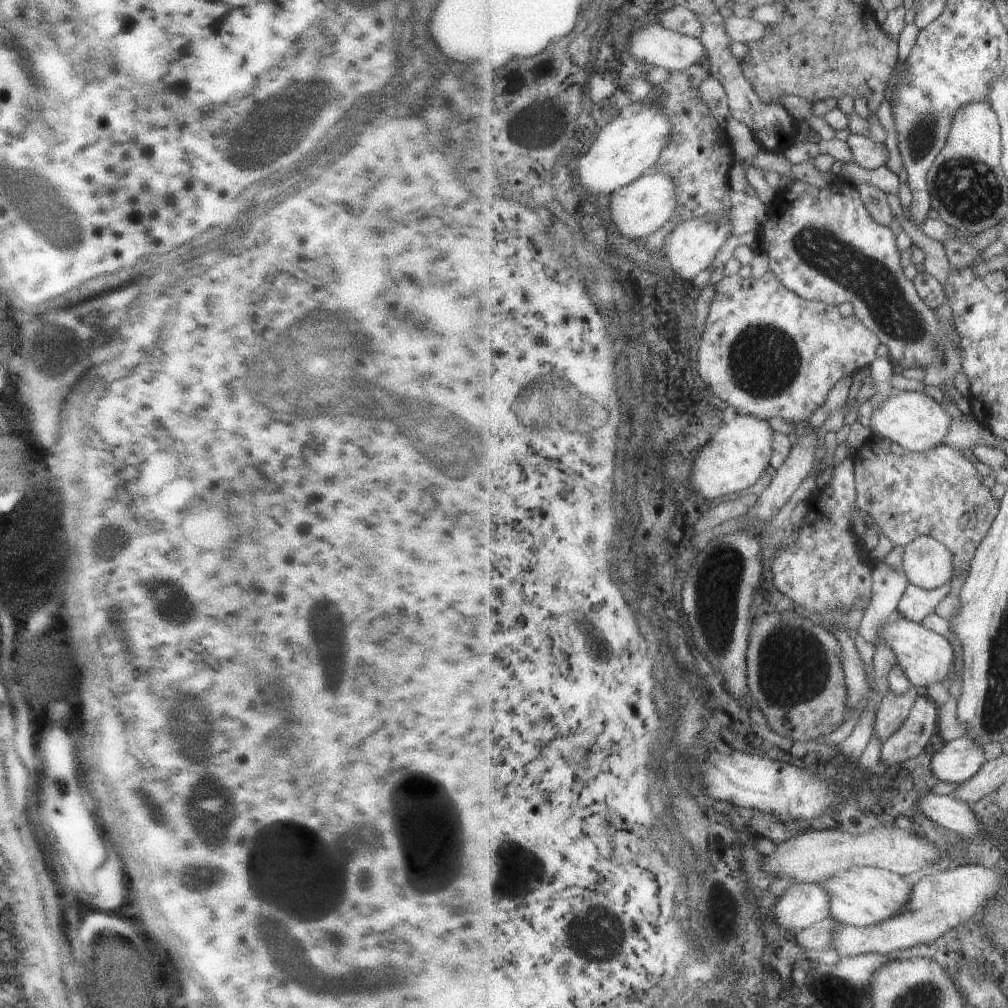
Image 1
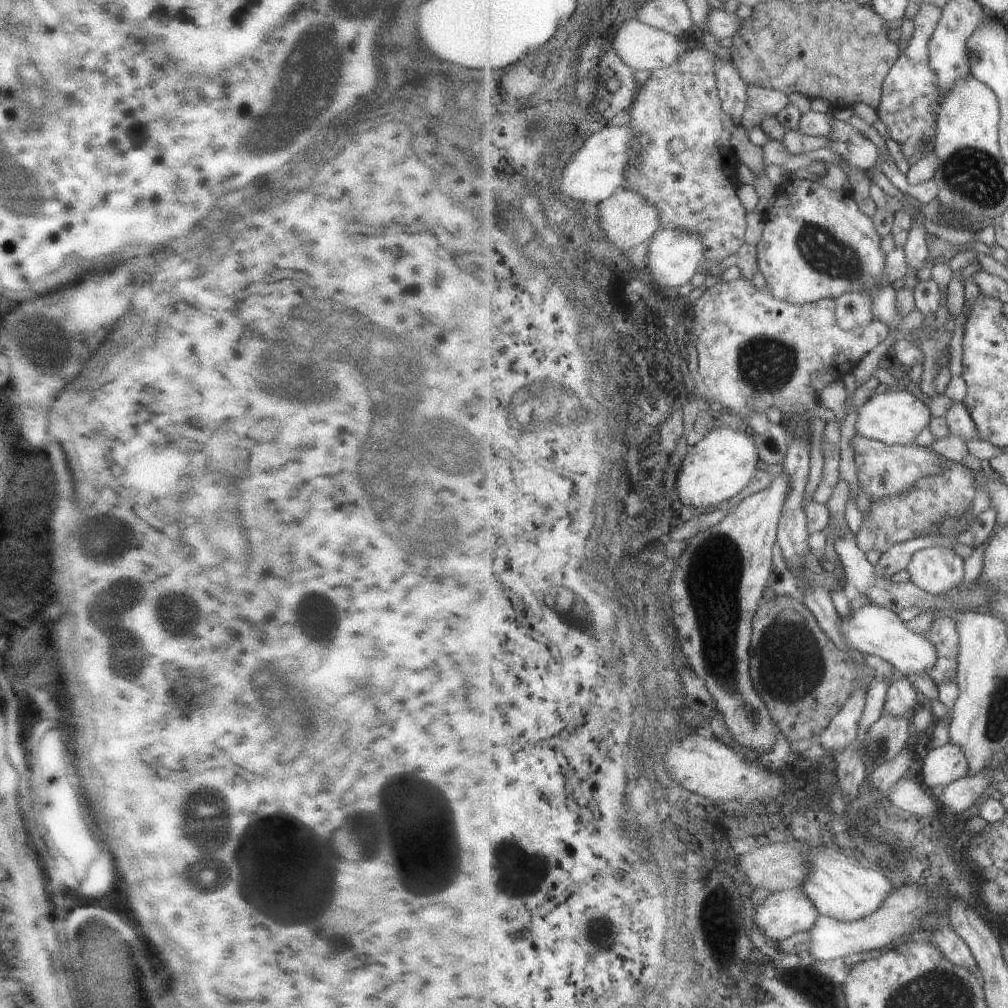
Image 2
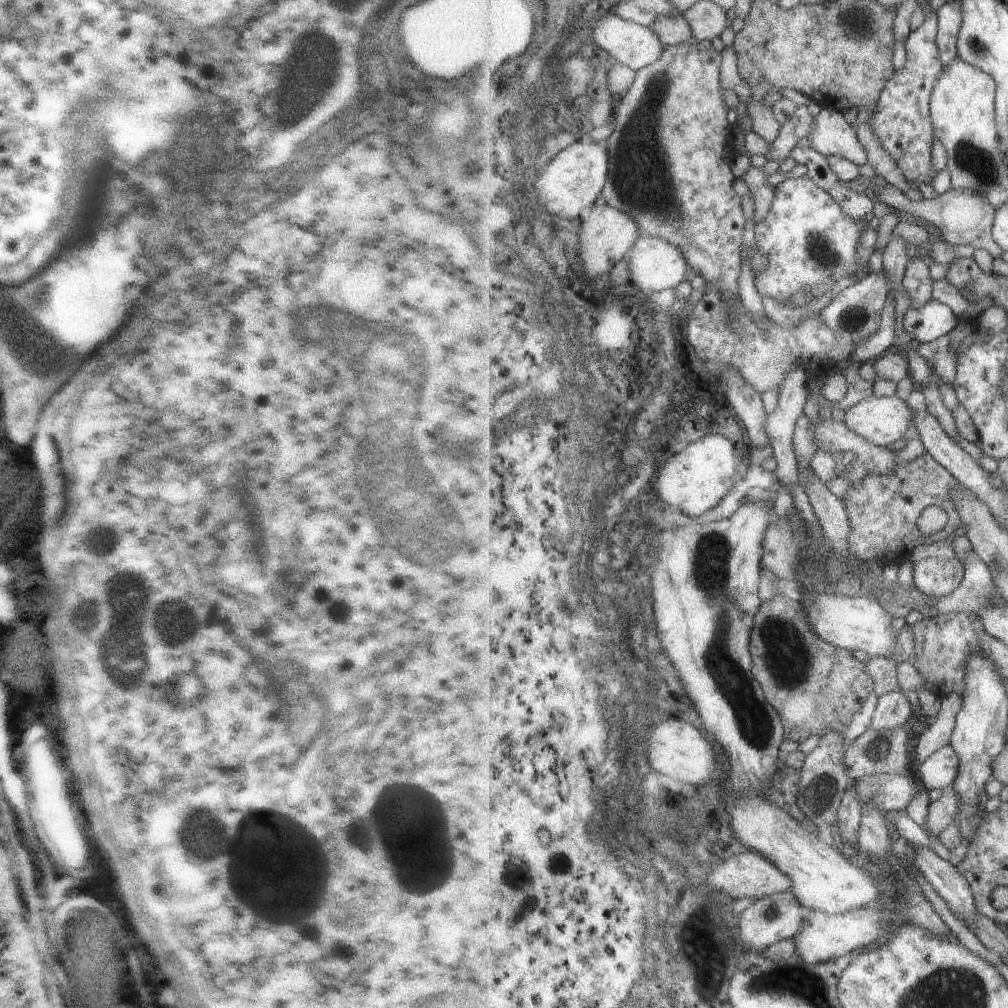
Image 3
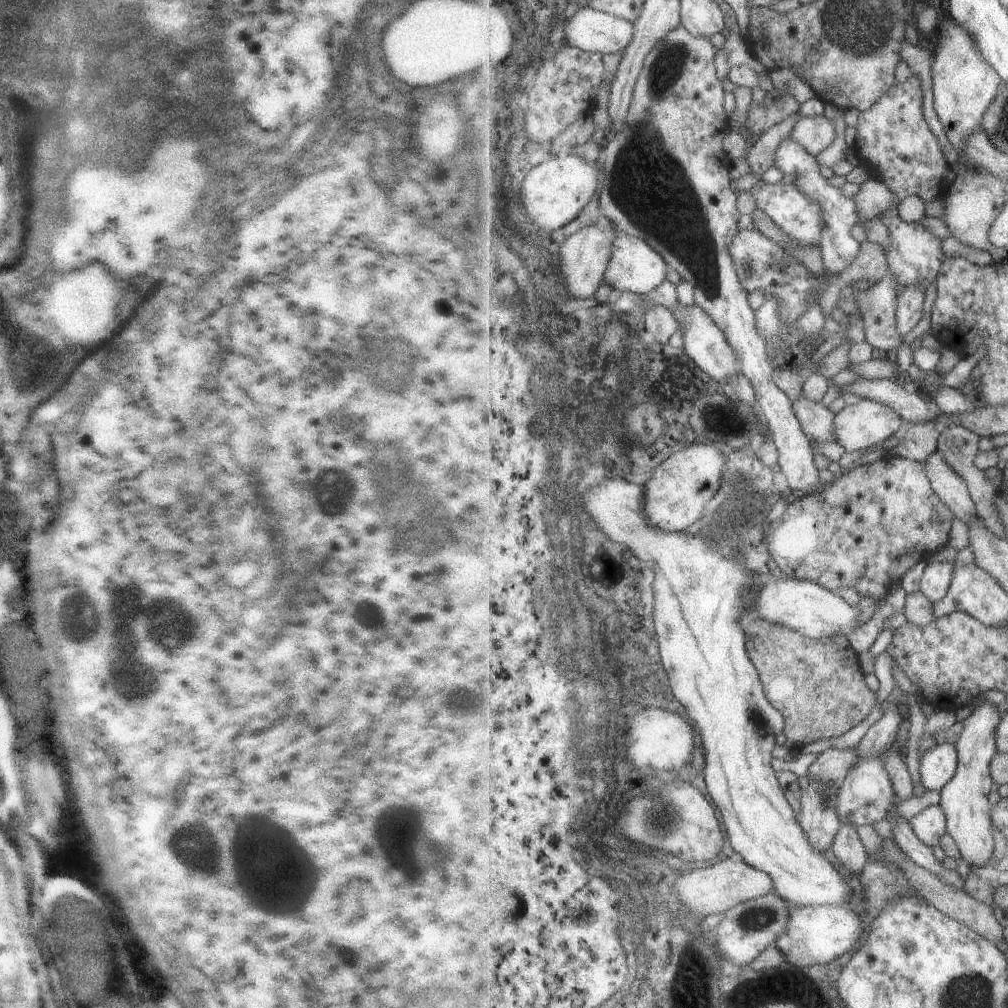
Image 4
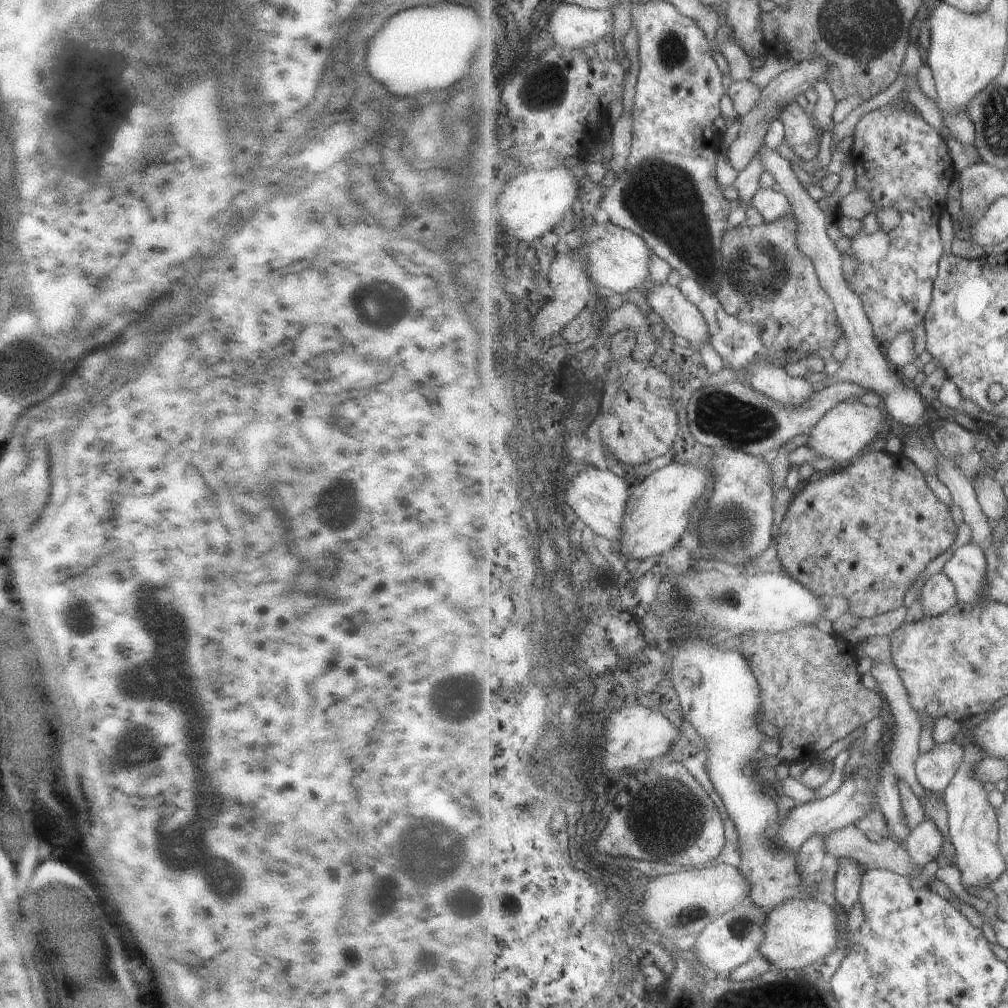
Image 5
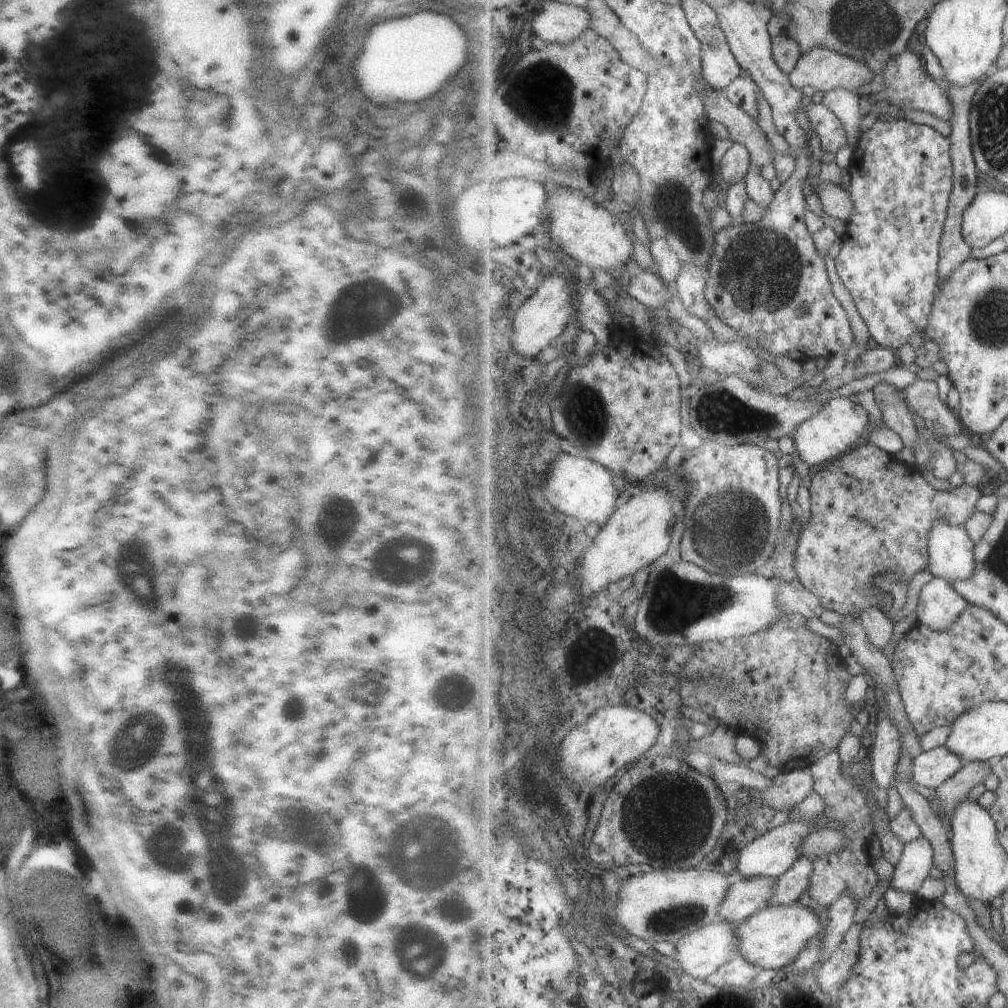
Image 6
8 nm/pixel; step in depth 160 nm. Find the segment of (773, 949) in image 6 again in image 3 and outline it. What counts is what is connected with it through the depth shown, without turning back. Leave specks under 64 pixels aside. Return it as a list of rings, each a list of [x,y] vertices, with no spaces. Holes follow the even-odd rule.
[[[876,905],[850,910],[840,915],[830,915],[823,911],[812,910],[804,928],[794,937],[797,956],[805,962],[817,964],[844,957],[847,953],[869,946],[871,942],[882,942],[887,927],[881,925],[881,908]]]

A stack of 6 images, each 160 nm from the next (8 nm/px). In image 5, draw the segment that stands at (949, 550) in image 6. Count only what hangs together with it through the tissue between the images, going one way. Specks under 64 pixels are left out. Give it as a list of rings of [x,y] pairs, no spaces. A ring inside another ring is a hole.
[[[970,542],[954,550],[942,571],[956,586],[961,603],[975,606],[987,601],[984,588],[988,585],[988,560],[978,544]]]

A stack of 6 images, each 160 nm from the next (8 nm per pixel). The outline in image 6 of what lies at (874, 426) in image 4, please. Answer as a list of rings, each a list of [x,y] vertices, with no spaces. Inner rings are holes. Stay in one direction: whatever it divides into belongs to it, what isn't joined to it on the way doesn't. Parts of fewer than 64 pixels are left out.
[[[835,397],[829,402],[824,402],[810,419],[801,423],[792,437],[801,460],[811,466],[823,467],[829,461],[855,448],[857,440],[865,434],[867,426],[871,426],[869,412],[860,403],[853,402],[851,397]]]

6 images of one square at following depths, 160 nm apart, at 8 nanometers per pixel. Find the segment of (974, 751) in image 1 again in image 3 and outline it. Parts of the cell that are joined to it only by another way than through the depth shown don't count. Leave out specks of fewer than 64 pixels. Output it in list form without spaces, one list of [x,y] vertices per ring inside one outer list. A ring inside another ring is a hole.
[[[950,744],[934,752],[919,767],[920,780],[929,789],[951,787],[960,773],[960,756]]]

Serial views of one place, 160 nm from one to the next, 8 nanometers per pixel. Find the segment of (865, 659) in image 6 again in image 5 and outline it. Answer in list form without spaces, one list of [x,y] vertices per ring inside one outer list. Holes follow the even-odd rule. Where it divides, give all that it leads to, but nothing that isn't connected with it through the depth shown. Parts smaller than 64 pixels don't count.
[[[874,661],[873,668],[870,670],[870,674],[874,677],[878,684],[884,700],[886,700],[891,714],[894,718],[893,725],[893,738],[890,747],[886,752],[886,761],[891,764],[893,772],[907,781],[913,792],[922,800],[925,798],[925,794],[928,794],[928,790],[920,783],[916,773],[917,759],[922,755],[920,752],[920,736],[922,733],[922,718],[919,713],[913,708],[910,701],[910,696],[903,679],[899,674],[898,668],[895,665],[887,664],[881,661]]]

